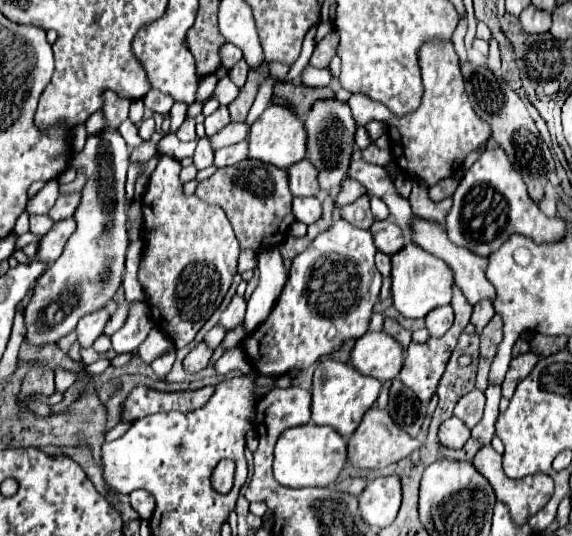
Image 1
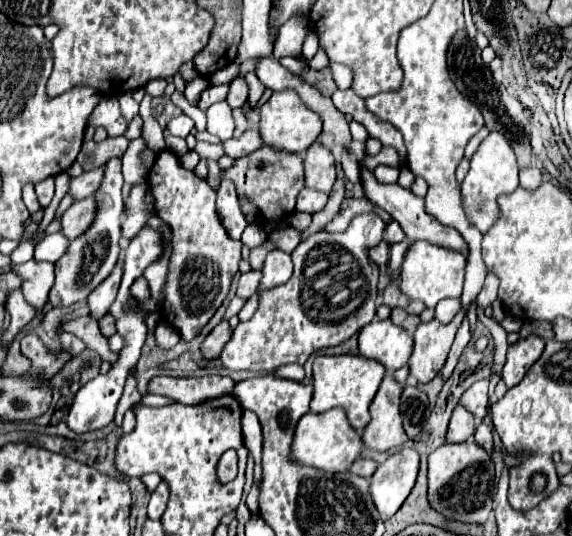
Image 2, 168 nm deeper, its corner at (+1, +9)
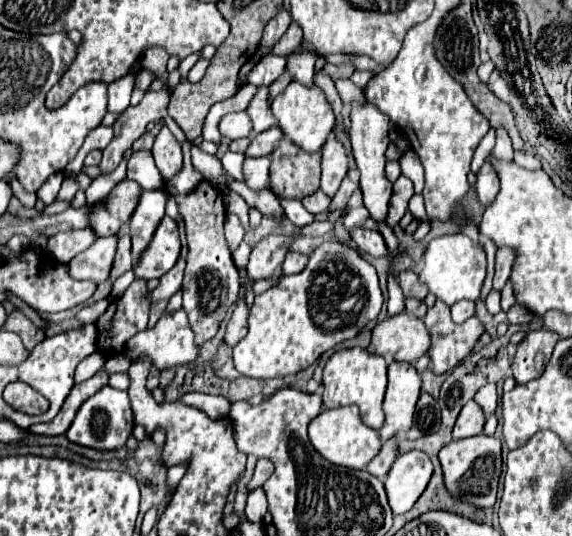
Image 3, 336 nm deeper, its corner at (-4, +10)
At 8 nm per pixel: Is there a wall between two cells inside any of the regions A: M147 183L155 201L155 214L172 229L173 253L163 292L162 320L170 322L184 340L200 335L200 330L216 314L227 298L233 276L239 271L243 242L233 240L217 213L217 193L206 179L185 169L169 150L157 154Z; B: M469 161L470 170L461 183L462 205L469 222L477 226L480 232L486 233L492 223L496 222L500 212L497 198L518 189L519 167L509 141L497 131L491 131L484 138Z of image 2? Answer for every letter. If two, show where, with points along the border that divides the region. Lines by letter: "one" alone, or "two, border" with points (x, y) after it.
A: one
B: one

